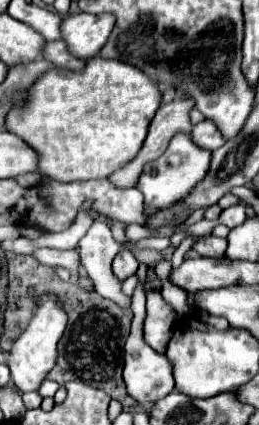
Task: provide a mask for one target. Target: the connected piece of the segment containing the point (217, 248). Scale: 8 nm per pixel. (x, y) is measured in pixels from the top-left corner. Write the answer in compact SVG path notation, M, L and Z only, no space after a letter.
M208 235L208 237L200 237L194 245L194 251L200 255L200 253L208 253L208 255L214 255L210 259L218 259L218 257L224 257L226 255L226 239L220 239L220 237L214 237L214 235Z

